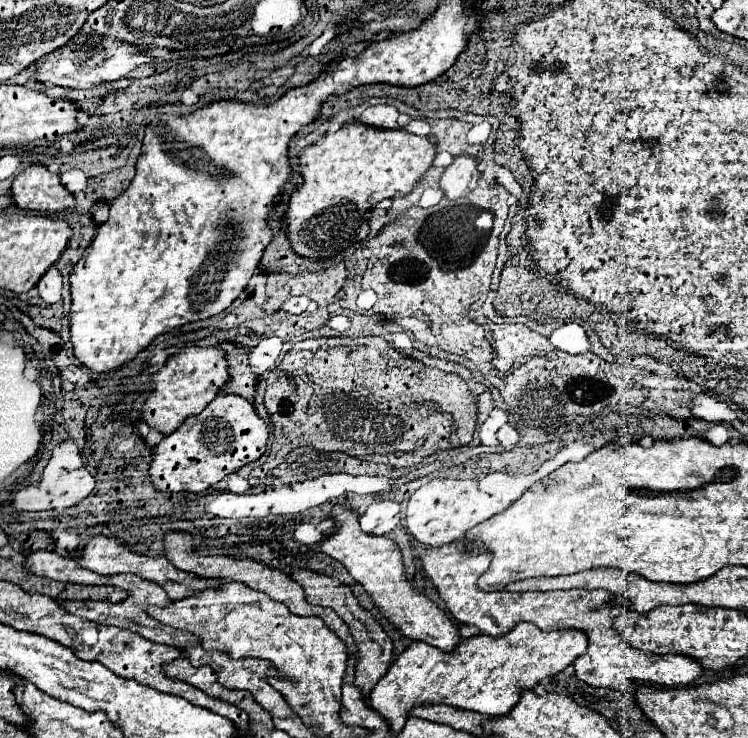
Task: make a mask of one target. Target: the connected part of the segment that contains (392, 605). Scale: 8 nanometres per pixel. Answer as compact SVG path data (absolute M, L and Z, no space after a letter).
M344 505L334 507L330 519L336 521L336 533L320 541L318 547L346 567L346 571L366 589L366 593L372 597L374 605L382 611L382 615L396 629L400 629L404 637L414 641L424 641L446 653L452 653L458 647L458 641L462 641L460 629L430 599L414 591L410 581L404 577L400 547L388 537L374 537L364 533L358 525L356 511Z

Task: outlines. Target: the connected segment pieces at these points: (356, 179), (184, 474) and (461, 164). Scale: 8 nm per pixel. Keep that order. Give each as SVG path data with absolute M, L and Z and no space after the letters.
M348 123L336 133L324 135L314 145L300 153L300 173L304 183L290 195L288 209L284 215L286 237L296 255L312 261L330 259L336 253L360 243L368 237L368 211L372 211L382 199L392 199L396 193L408 195L414 185L424 177L436 157L436 145L430 137L418 137L406 129L374 129L364 123Z
M222 391L200 415L188 417L174 433L156 445L154 459L150 463L152 483L164 493L206 491L226 475L260 459L266 451L266 441L268 427L256 415L254 405L234 393Z
M460 155L444 171L444 175L440 179L440 189L444 191L446 199L458 199L458 197L466 197L470 191L474 191L476 183L478 183L476 161L468 155Z

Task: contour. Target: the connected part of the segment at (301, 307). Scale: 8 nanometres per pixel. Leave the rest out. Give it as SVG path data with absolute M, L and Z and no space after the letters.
M292 297L288 299L284 305L282 305L282 311L288 311L288 313L294 313L294 315L302 315L306 309L308 309L308 297Z

